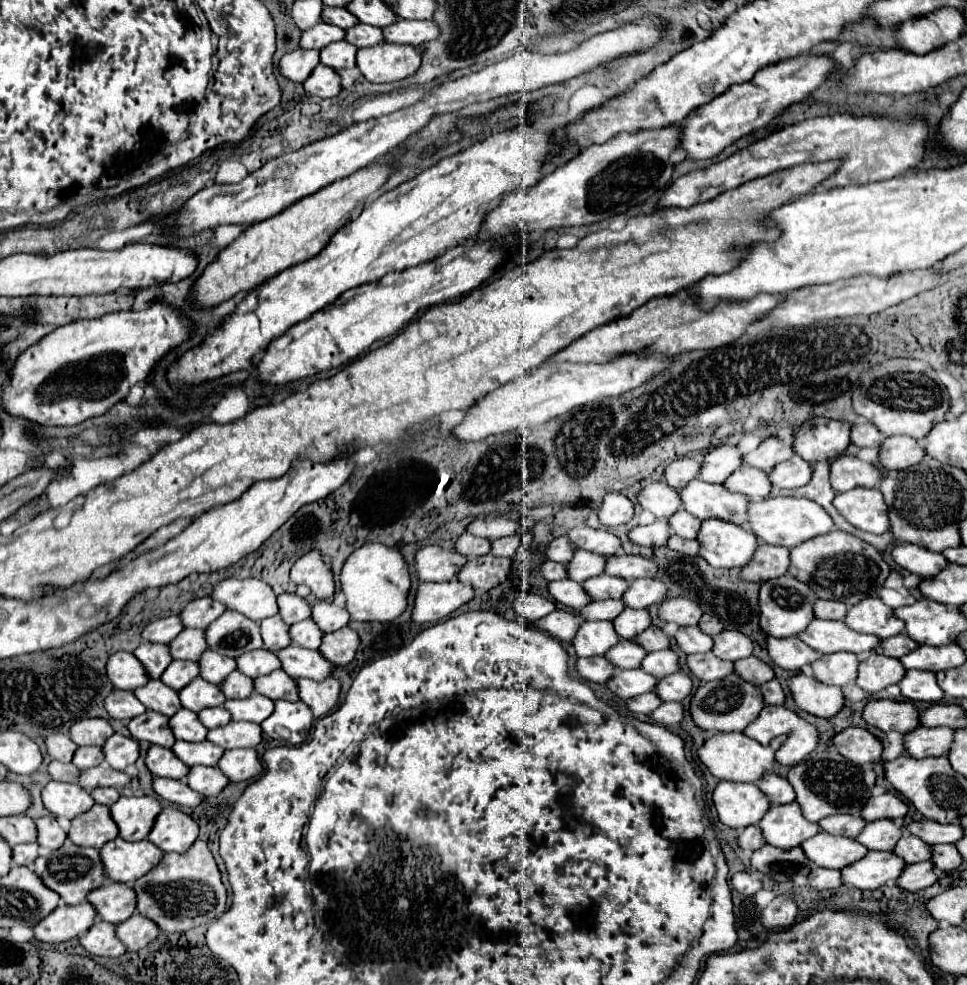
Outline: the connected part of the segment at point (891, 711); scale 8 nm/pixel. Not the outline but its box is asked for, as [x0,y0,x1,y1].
[862,700,918,732]

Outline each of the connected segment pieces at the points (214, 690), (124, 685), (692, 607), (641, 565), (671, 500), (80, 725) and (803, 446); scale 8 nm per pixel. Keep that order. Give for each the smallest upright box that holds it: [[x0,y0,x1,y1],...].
[[180,678,226,712],[106,652,148,690],[658,598,702,626],[606,554,658,582],[638,482,682,520],[70,718,112,746],[792,418,850,460]]

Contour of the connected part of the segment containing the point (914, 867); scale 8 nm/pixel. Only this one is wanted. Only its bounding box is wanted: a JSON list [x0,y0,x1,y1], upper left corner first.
[896,860,936,892]

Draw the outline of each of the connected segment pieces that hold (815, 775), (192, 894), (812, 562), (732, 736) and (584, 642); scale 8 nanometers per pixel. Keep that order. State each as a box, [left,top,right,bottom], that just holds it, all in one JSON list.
[[786,740,876,822],[134,840,226,932],[788,530,890,606],[698,732,786,784],[572,622,618,656]]

